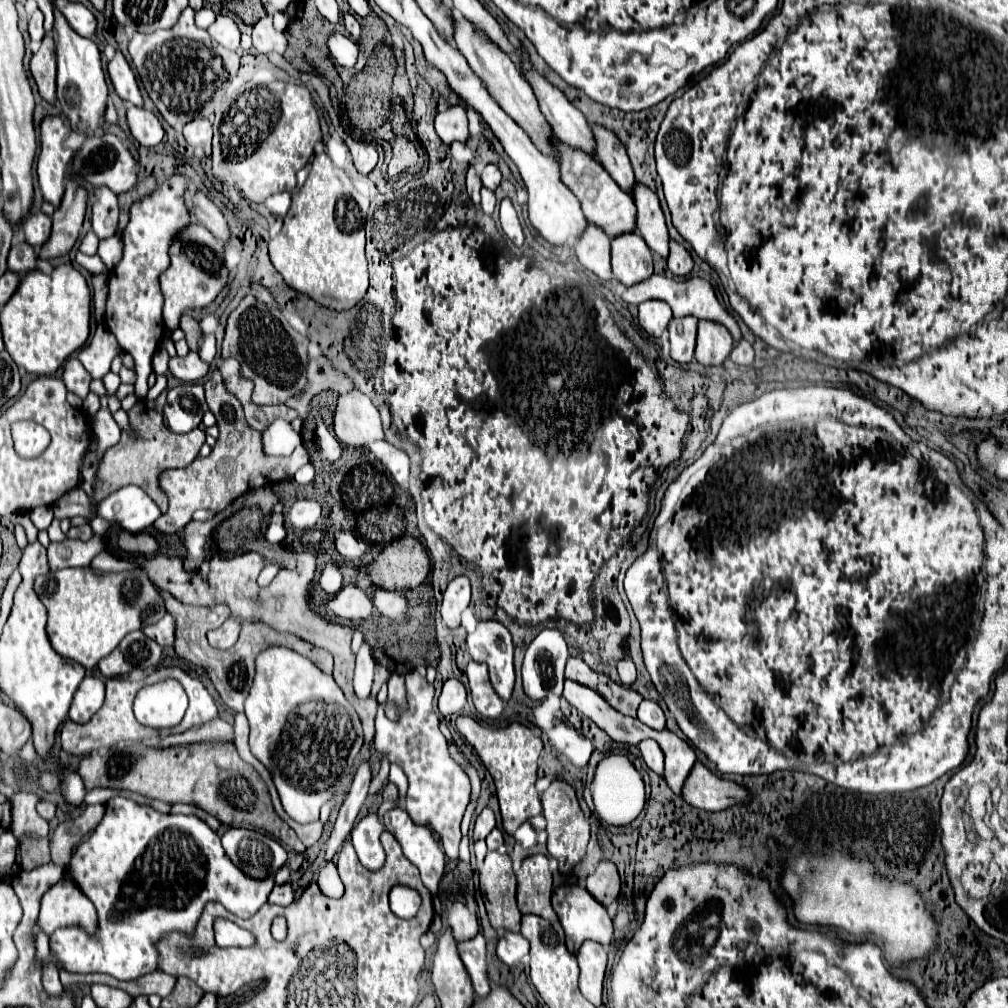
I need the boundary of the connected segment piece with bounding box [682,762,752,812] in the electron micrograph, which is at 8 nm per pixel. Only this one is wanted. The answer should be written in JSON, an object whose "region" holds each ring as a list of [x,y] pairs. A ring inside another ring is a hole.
{"region":[[[696,762],[684,784],[682,798],[694,808],[720,812],[734,804],[748,804],[752,796],[744,786],[730,780],[720,780],[702,762]]]}

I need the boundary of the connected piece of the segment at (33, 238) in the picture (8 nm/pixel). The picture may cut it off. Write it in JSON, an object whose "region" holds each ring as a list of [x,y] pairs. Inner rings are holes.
{"region":[[[44,212],[28,214],[26,222],[22,222],[22,230],[24,230],[26,242],[32,244],[34,248],[40,248],[44,244],[44,240],[48,240],[50,228],[52,228],[52,220]]]}

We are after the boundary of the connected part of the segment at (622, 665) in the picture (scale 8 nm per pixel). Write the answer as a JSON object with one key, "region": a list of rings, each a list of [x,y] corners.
{"region":[[[630,658],[620,660],[616,664],[616,668],[618,668],[618,676],[620,676],[620,680],[622,680],[624,686],[630,686],[636,680],[636,666],[634,666],[634,662]]]}

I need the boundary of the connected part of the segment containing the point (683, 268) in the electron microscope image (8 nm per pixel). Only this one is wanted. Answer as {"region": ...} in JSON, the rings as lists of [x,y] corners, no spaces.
{"region":[[[670,242],[670,256],[668,256],[668,268],[674,276],[688,276],[694,268],[694,260],[688,254],[688,250],[678,244],[678,242]]]}

